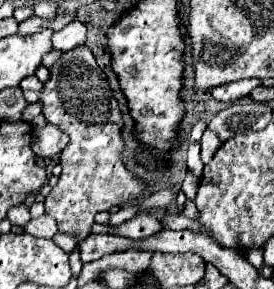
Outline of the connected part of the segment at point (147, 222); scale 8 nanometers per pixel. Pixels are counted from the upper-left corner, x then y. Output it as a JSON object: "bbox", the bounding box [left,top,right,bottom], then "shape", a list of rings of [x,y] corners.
{"bbox":[92,214,162,240],"shape":[[[138,214],[134,216],[132,220],[116,226],[116,228],[108,228],[104,224],[96,224],[92,228],[94,234],[98,232],[104,232],[104,234],[120,234],[120,236],[126,236],[126,238],[132,238],[132,240],[144,240],[156,232],[162,230],[162,224],[158,218],[150,216],[150,214]]]}

